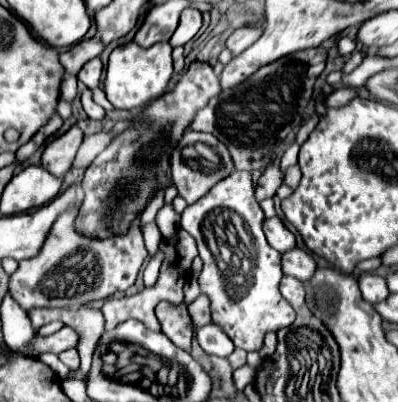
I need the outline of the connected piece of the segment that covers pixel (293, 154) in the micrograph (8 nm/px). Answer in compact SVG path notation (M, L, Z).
M294 142L289 147L289 150L283 154L283 158L281 158L279 167L285 170L287 166L291 166L291 164L297 164L299 150L300 146L297 144L297 142Z

